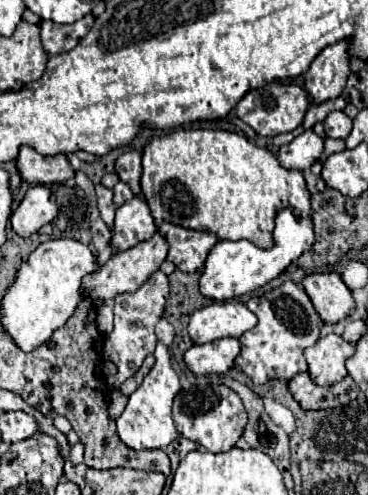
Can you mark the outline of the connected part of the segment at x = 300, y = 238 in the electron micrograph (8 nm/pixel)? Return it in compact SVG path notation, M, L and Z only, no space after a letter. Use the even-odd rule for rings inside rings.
M283 209L277 215L275 221L275 247L271 249L259 249L247 239L239 241L217 241L213 251L209 251L209 257L203 265L201 277L199 277L199 289L201 295L213 301L231 301L237 299L257 287L263 287L277 275L281 275L291 261L299 259L301 253L311 251L315 243L315 233L313 233L313 221L311 219L297 219L289 209Z

